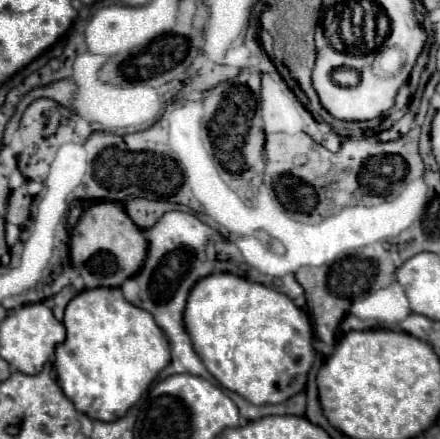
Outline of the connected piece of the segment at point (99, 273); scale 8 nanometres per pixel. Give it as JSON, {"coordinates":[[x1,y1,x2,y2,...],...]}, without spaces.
{"coordinates":[[97,202,83,212,71,232,71,262,81,274,87,288,115,288,135,276,147,256,147,240,127,216,125,208,115,202]]}

